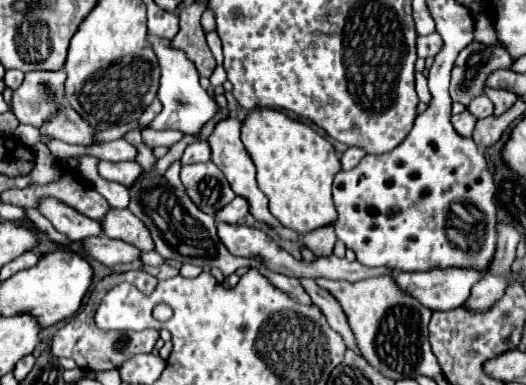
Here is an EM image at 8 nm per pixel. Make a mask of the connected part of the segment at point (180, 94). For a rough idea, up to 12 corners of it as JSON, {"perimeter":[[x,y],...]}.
{"perimeter":[[150,37],[160,63],[154,129],[200,137],[220,105],[192,61]]}

